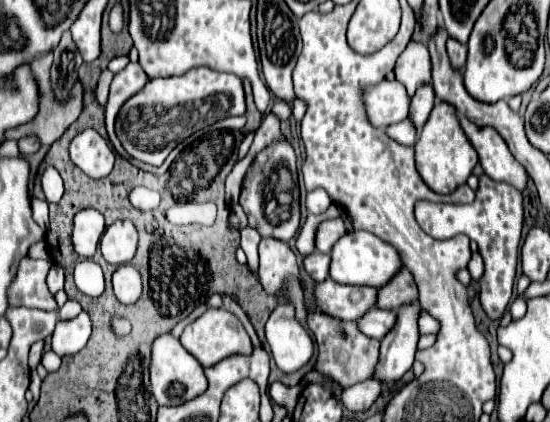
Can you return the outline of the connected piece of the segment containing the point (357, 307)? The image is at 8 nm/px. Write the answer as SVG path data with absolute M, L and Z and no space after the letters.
M327 278L313 288L315 308L337 320L359 320L375 304L377 290L369 286L343 286Z

